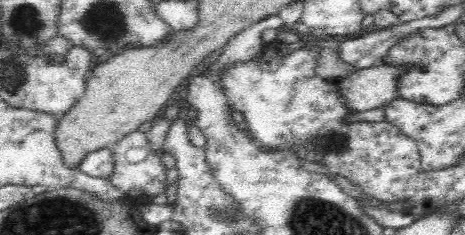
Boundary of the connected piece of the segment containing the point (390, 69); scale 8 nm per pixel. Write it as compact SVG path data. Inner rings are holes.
M378 62L373 67L355 70L335 83L338 93L351 110L367 111L383 107L396 98L396 79L402 72L398 65Z

